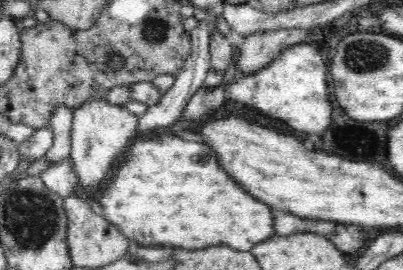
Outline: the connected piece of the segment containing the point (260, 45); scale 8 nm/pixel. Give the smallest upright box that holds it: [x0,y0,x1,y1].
[236,29,308,76]

